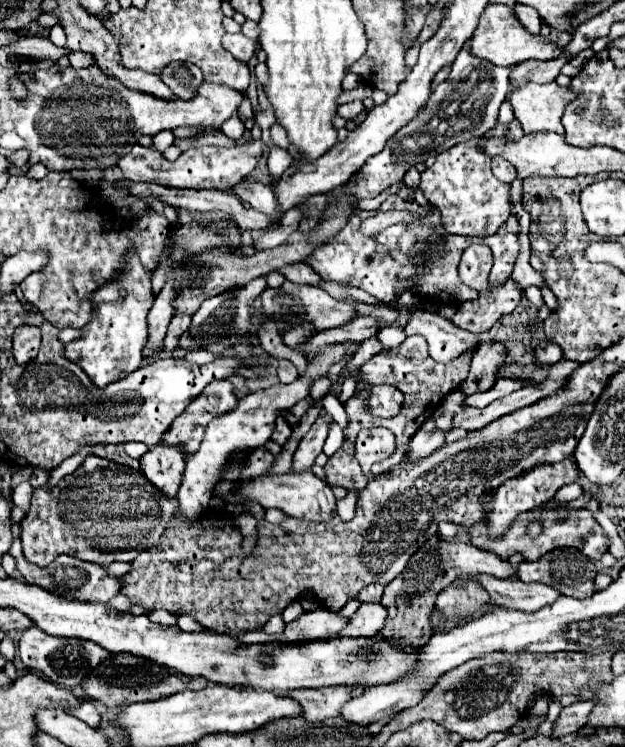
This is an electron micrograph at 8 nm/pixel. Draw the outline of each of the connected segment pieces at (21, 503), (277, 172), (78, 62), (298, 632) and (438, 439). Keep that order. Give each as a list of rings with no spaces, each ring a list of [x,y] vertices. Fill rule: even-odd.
[[[28,481],[20,483],[18,487],[14,487],[12,503],[14,503],[16,507],[20,507],[24,513],[28,513],[28,509],[30,509],[30,497],[32,497],[32,491],[34,491],[34,489],[30,487]]]
[[[272,147],[270,149],[270,155],[268,155],[268,169],[270,169],[270,175],[274,179],[280,179],[280,175],[292,165],[292,157],[286,149],[280,149],[280,147]]]
[[[72,53],[68,59],[70,59],[72,67],[76,67],[76,69],[84,69],[84,67],[96,65],[96,59],[92,59],[92,57],[86,55],[86,53]]]
[[[314,609],[314,611],[308,611],[308,613],[302,613],[296,621],[288,623],[284,631],[284,637],[288,641],[310,641],[310,639],[324,639],[324,637],[330,637],[330,635],[336,635],[344,625],[346,625],[348,619],[328,611],[328,609]]]
[[[418,431],[418,435],[414,435],[414,439],[410,441],[410,457],[408,459],[420,459],[420,457],[428,457],[432,455],[432,451],[436,451],[438,445],[444,445],[444,431]]]

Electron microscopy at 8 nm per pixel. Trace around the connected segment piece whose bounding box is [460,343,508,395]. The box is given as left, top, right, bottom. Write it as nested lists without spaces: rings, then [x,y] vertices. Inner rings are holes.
[[[480,343],[472,357],[472,367],[468,379],[462,383],[460,391],[466,395],[474,395],[486,391],[494,385],[498,369],[506,363],[506,345],[502,343]]]

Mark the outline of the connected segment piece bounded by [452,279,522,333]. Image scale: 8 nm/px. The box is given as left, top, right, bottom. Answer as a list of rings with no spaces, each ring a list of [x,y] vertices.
[[[508,279],[502,287],[480,291],[480,297],[476,301],[466,301],[458,307],[456,315],[452,317],[452,323],[460,329],[466,329],[470,333],[484,333],[488,331],[502,315],[508,315],[516,309],[520,303],[522,291],[514,285],[512,279]]]

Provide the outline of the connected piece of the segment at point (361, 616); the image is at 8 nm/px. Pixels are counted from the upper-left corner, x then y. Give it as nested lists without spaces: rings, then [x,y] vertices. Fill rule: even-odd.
[[[362,603],[348,625],[338,633],[340,637],[372,637],[386,621],[386,609],[380,603]]]

